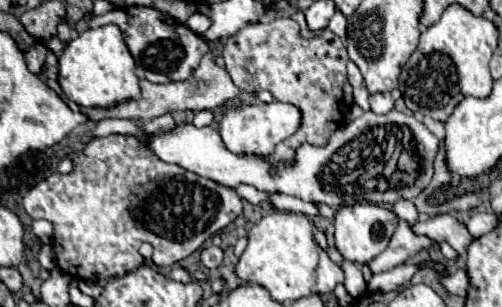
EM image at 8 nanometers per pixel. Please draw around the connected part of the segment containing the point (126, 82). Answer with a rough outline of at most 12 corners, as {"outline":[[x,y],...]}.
{"outline":[[116,25],[78,33],[58,59],[82,107],[140,97]]}

